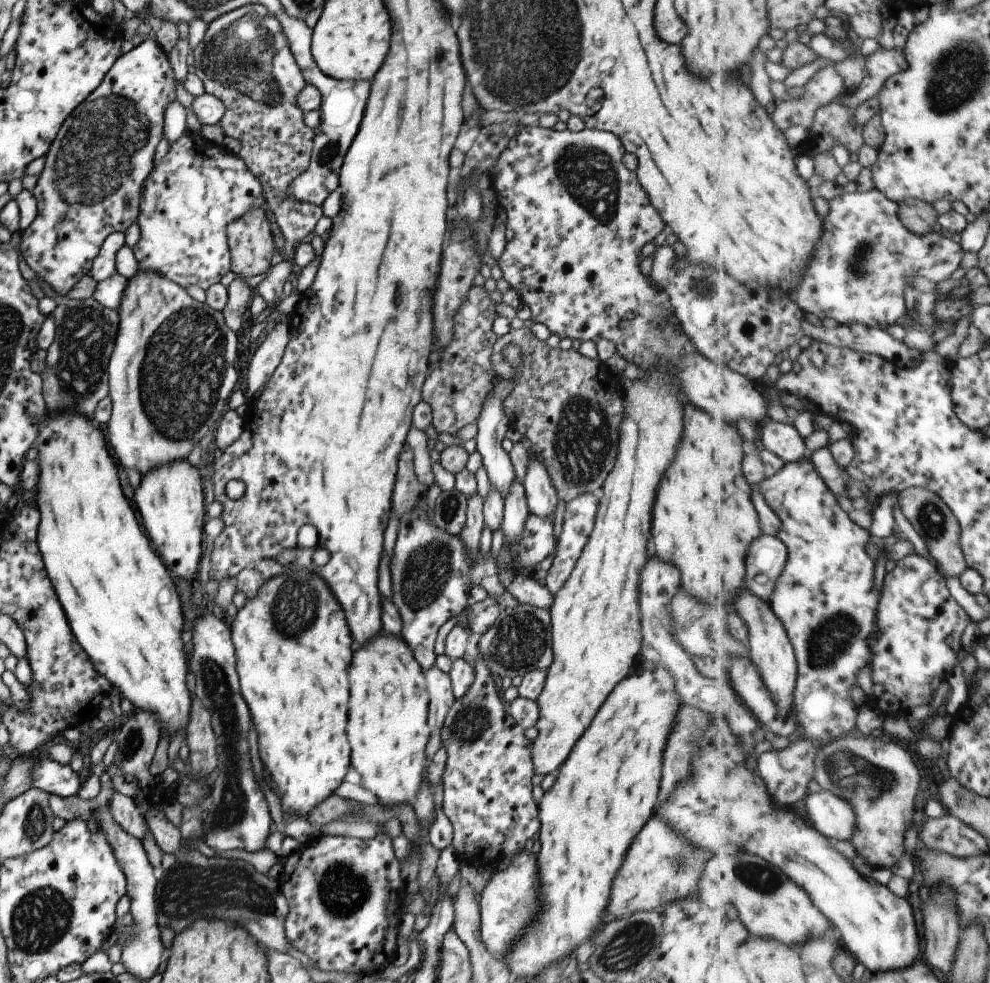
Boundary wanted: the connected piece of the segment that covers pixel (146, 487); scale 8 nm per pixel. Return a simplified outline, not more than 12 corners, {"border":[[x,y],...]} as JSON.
{"border":[[187,459],[142,476],[136,508],[168,570],[197,579],[204,474]]}

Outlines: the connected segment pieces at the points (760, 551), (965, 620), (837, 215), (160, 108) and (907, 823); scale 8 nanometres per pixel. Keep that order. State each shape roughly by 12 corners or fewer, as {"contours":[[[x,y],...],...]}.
{"contours":[[[764,535],[748,556],[747,587],[772,602],[789,562],[779,536]],[[917,552],[884,582],[873,698],[930,704],[973,622]],[[880,189],[829,200],[792,298],[821,320],[888,330],[906,286],[962,266]],[[122,53],[66,118],[21,256],[66,297],[140,214],[176,79]],[[896,742],[826,744],[816,780],[854,806],[874,868],[906,855],[922,772]]]}

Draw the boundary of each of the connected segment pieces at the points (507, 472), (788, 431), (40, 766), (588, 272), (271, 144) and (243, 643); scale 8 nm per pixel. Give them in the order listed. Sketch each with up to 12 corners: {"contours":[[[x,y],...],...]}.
{"contours":[[[494,378],[477,420],[477,451],[504,497],[516,478],[502,440],[512,379]],[[772,420],[763,444],[788,463],[811,455],[793,424]],[[48,751],[32,768],[32,785],[46,794],[71,797],[83,786],[70,765]],[[521,127],[497,264],[558,338],[676,370],[718,421],[757,384],[653,299],[666,227],[612,132]],[[254,3],[190,51],[218,124],[262,185],[286,238],[320,206],[288,196],[315,130],[279,20]],[[286,564],[230,634],[283,814],[350,768],[350,630]]]}

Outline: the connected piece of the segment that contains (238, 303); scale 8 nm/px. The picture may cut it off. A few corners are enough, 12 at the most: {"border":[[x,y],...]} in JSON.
{"border":[[242,277],[227,289],[223,310],[226,326],[237,332],[254,289]]}

